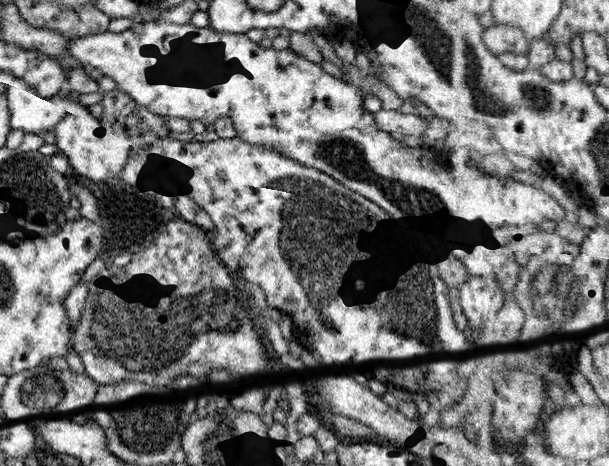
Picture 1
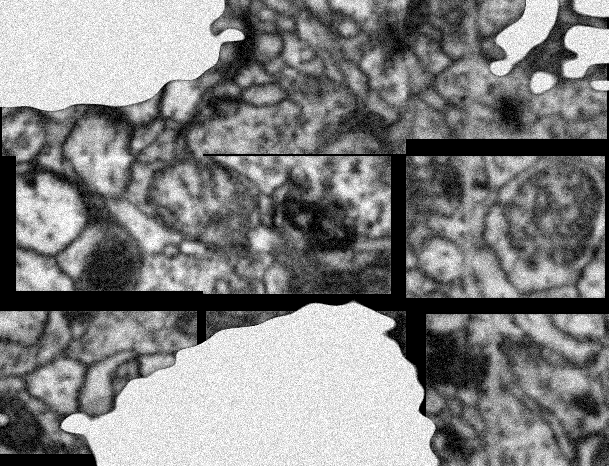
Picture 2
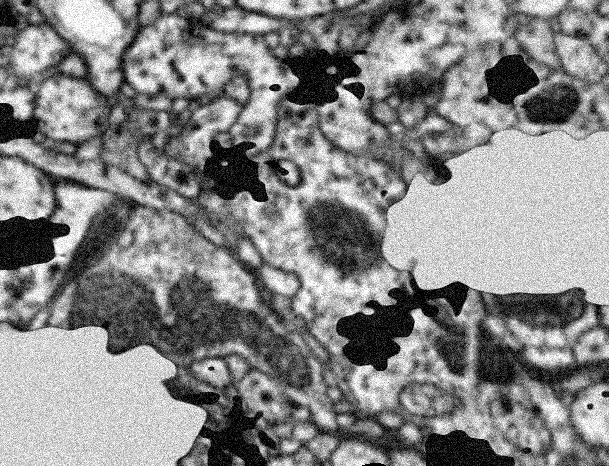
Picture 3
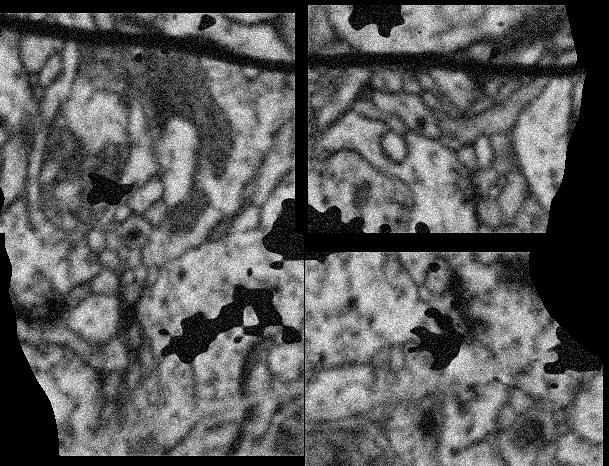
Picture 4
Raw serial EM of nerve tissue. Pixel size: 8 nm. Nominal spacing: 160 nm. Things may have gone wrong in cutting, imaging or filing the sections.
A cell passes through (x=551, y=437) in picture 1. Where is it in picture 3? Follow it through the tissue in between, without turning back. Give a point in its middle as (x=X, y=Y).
(x=608, y=416)

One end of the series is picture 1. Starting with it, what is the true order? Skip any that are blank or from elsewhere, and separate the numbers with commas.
1, 3, 4, 2

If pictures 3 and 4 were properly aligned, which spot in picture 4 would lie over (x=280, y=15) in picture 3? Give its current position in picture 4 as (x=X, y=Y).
(x=514, y=148)

